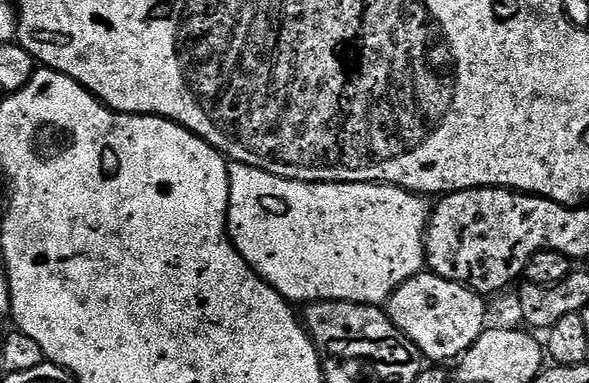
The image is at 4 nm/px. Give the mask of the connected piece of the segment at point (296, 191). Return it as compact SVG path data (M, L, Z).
M235 162L229 163L228 181L230 182L230 198L228 199L228 238L232 245L242 254L242 258L253 270L268 283L271 288L278 290L289 302L304 300L337 300L338 302L354 302L355 304L387 305L388 300L410 278L425 271L426 257L424 254L424 233L428 231L430 215L429 197L421 196L419 192L407 192L396 184L334 184L331 182L317 182L305 184L302 180L287 180L278 178L269 172L258 170L254 166L246 166Z

